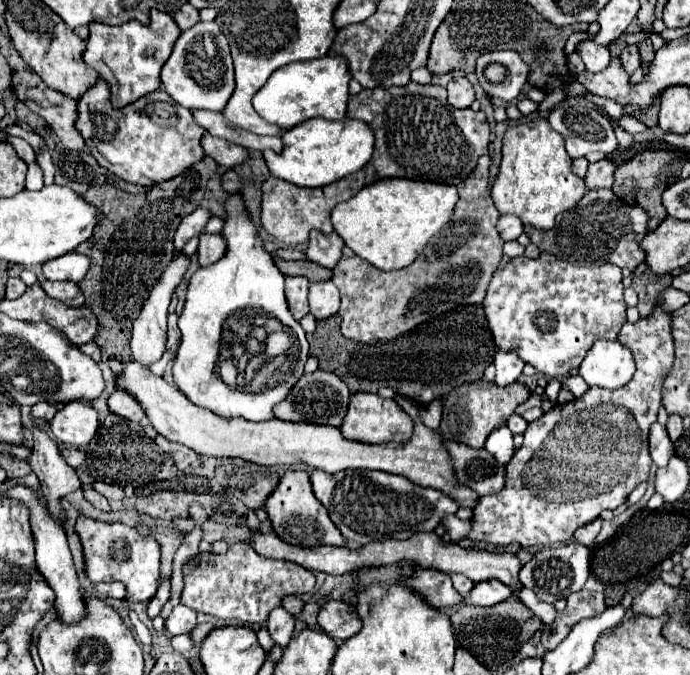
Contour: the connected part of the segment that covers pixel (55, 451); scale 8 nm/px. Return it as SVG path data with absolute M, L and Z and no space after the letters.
M35 429L33 435L35 447L27 463L41 481L41 493L47 499L49 513L63 523L67 513L63 511L59 499L61 495L77 491L81 487L81 481L77 477L77 471L69 467L65 459L61 459L57 443L43 429Z

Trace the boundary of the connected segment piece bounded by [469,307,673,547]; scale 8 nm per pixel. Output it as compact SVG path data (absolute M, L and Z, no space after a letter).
M659 307L653 309L653 313L647 317L647 319L639 319L637 323L625 323L621 333L619 333L619 341L625 343L627 347L631 347L633 355L635 355L635 361L637 361L637 371L635 375L631 377L631 381L621 387L621 389L613 389L613 391L607 391L607 389L593 389L589 387L579 399L573 399L569 403L563 403L559 409L557 405L543 413L539 419L531 421L527 425L527 431L523 433L525 441L523 445L515 451L515 455L511 457L511 461L507 463L507 481L505 481L505 489L501 489L501 493L497 495L485 495L485 497L479 497L477 505L473 507L473 519L471 519L471 531L469 531L469 539L471 541L477 541L477 543L491 543L491 545L509 545L509 543L519 543L521 547L533 547L533 545L555 545L555 543L565 543L565 541L571 541L573 539L573 531L579 527L579 525L585 525L585 523L591 523L595 521L601 511L605 509L617 509L619 505L625 503L627 495L643 481L647 481L649 477L649 467L651 467L651 455L649 455L649 443L647 443L647 437L649 437L649 429L651 425L657 421L657 409L661 407L661 387L663 387L663 381L667 377L667 373L671 371L671 365L673 365L673 337L671 337L671 315L661 311Z

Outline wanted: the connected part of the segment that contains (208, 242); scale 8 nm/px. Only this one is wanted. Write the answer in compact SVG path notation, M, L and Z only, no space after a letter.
M203 233L199 237L199 251L197 251L201 267L217 263L225 255L225 249L227 249L227 245L225 245L225 239L221 237L221 233L215 233L215 235Z

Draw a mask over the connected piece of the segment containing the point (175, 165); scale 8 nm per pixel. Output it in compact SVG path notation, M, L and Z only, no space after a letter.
M99 79L79 99L79 117L75 125L99 165L133 185L151 187L173 179L205 157L201 149L205 129L195 123L189 109L177 105L163 89L137 99L133 105L113 109L109 101L109 85Z

